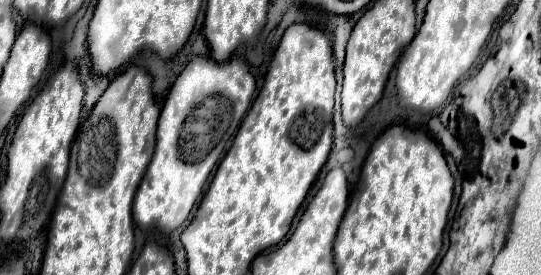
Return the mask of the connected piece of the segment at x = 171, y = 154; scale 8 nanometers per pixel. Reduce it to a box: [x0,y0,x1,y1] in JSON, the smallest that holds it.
[133,56,255,234]

